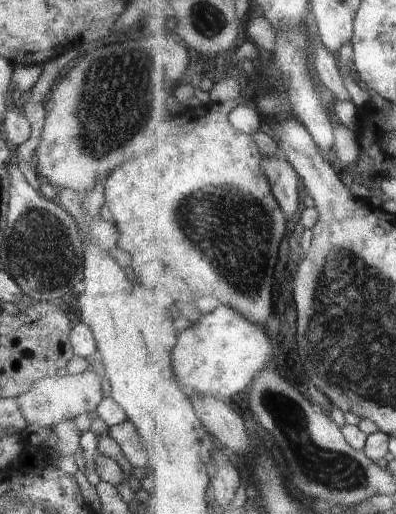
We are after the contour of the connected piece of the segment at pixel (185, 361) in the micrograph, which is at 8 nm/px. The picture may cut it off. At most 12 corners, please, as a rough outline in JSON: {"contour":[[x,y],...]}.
{"contour":[[221,304],[185,324],[181,385],[230,400],[273,367],[266,327]]}

